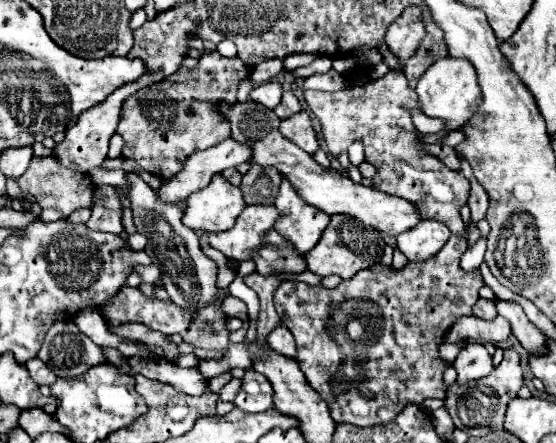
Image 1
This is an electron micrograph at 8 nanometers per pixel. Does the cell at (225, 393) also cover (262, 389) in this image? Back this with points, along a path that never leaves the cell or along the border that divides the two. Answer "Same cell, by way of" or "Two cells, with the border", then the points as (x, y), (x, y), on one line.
Two cells, with the border (233, 402), (236, 399), (238, 392), (240, 392), (242, 380)

